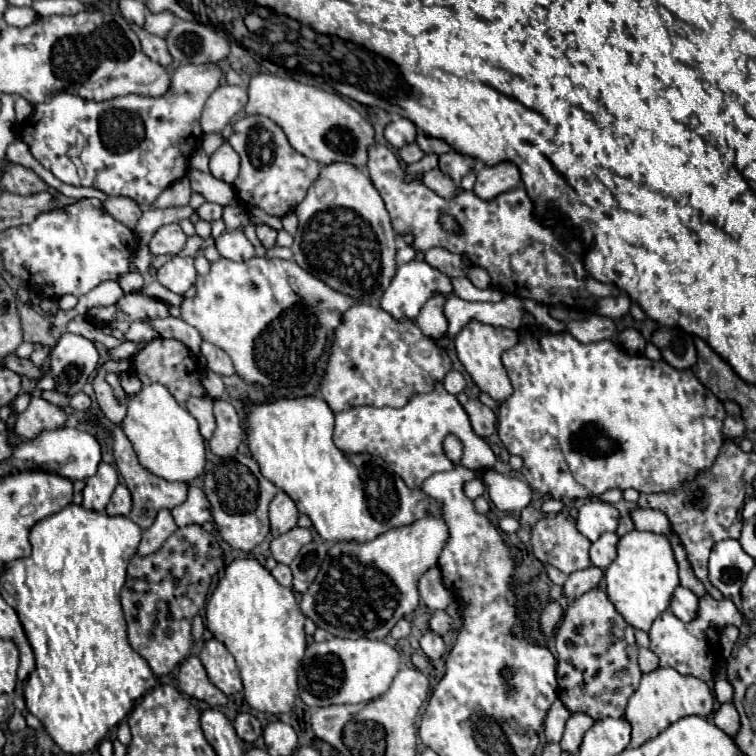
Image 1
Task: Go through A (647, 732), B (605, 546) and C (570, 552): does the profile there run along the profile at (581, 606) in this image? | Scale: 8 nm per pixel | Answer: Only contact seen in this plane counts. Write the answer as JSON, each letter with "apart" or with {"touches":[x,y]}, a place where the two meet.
{"A":{"touches":[631,694]},"B":"apart","C":"apart"}

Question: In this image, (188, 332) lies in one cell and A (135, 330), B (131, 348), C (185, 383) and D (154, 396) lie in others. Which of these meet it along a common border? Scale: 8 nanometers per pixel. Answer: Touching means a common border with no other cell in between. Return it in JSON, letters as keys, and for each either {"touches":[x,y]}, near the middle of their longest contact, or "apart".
{"A":{"touches":[154,327]},"B":"apart","C":{"touches":[181,342]},"D":"apart"}

